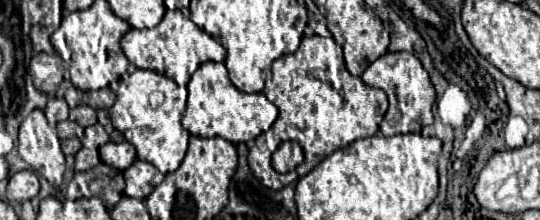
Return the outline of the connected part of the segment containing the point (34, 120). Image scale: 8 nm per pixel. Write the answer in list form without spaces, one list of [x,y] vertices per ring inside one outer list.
[[[33,110],[23,120],[17,150],[19,156],[51,186],[59,186],[63,182],[65,156],[61,152],[61,140],[41,110]]]

